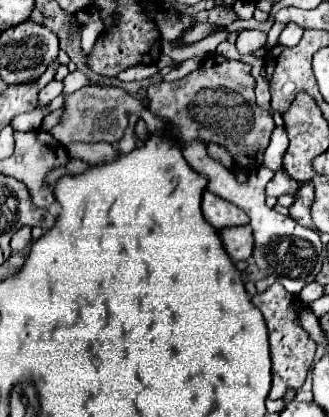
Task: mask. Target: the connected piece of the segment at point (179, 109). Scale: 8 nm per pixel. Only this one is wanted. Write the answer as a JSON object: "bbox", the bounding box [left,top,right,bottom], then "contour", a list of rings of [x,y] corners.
{"bbox":[148,56,274,168],"contour":[[[208,56],[208,60],[194,70],[190,76],[176,80],[176,82],[160,82],[160,84],[152,84],[148,88],[148,96],[150,96],[150,110],[162,118],[166,118],[168,122],[178,124],[180,128],[180,140],[188,142],[188,140],[206,140],[206,142],[214,142],[224,146],[232,158],[236,160],[236,166],[240,168],[254,168],[254,156],[258,150],[266,150],[268,142],[270,142],[270,134],[274,130],[274,120],[270,116],[268,110],[260,108],[256,104],[254,98],[254,78],[250,74],[250,64],[244,64],[240,60],[218,60],[220,56]]]}

